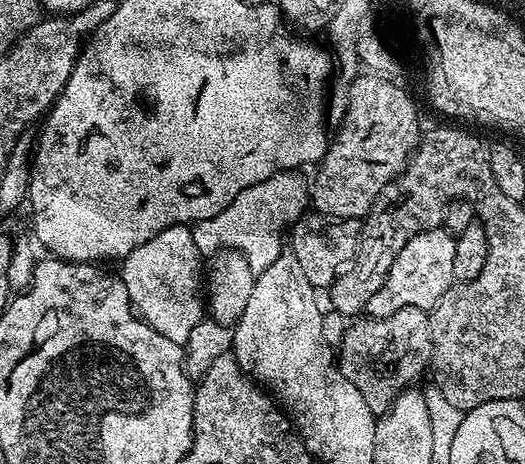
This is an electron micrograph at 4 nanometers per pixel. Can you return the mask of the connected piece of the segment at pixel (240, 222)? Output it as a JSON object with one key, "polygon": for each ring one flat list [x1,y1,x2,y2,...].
{"polygon":[[284,172,269,180,261,180,261,184,253,184,241,191,224,210,217,212,217,216,194,223,191,235,200,255,214,256,222,250,236,250,252,270,260,272,268,268,285,249,285,228,290,227,308,205,309,182,301,175]]}

